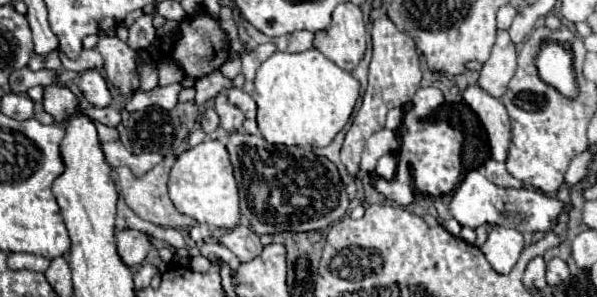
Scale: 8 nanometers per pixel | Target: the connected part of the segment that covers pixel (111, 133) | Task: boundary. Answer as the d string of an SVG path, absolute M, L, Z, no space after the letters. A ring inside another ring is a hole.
M96 122L96 128L98 128L98 136L102 142L112 142L112 140L118 140L118 130L116 128L110 128L110 126L104 126L100 122Z

